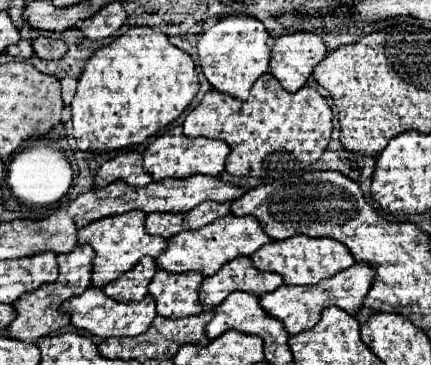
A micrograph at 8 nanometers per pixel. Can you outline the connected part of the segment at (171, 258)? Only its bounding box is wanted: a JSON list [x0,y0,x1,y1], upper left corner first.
[156,214,272,276]

